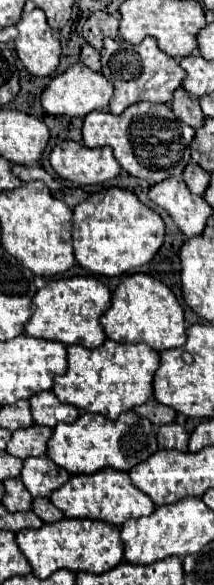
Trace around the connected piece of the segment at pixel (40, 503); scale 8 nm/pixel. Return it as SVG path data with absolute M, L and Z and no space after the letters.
M36 497L32 501L32 511L44 521L44 523L54 523L60 521L64 515L60 513L60 509L56 509L48 497Z

